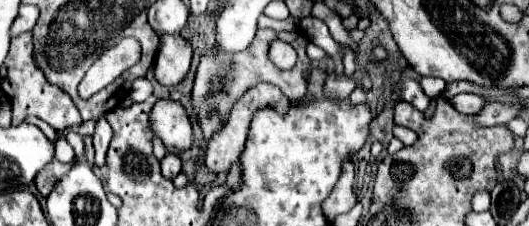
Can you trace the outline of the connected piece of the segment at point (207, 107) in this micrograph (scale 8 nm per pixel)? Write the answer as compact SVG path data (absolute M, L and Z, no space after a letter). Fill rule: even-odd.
M258 29L254 41L250 43L250 47L246 51L240 53L228 53L224 49L220 49L218 45L214 45L206 55L202 55L198 71L196 71L196 79L194 79L194 87L192 87L192 119L200 125L202 129L202 143L200 143L200 155L196 159L196 167L204 165L204 157L208 151L208 143L212 139L214 133L218 133L228 115L230 109L234 107L234 103L252 87L256 87L258 83L272 83L276 87L280 87L280 91L290 99L290 101L298 101L302 99L302 95L306 95L308 89L308 73L312 69L312 61L306 55L306 47L308 47L308 39L304 35L302 29L296 29L292 33L274 33L272 29ZM278 37L286 43L290 43L296 53L298 53L298 63L290 69L290 71L280 71L274 69L274 65L268 59L268 45L270 41Z

